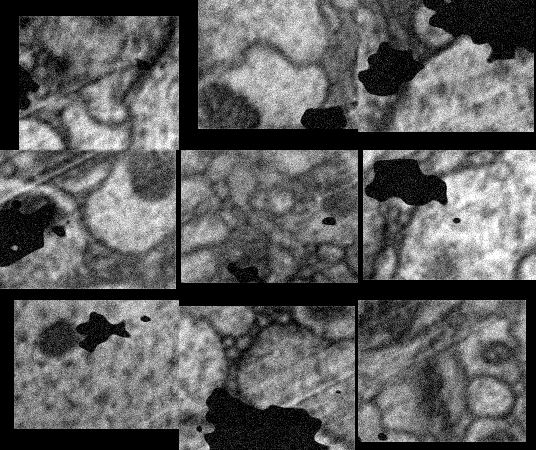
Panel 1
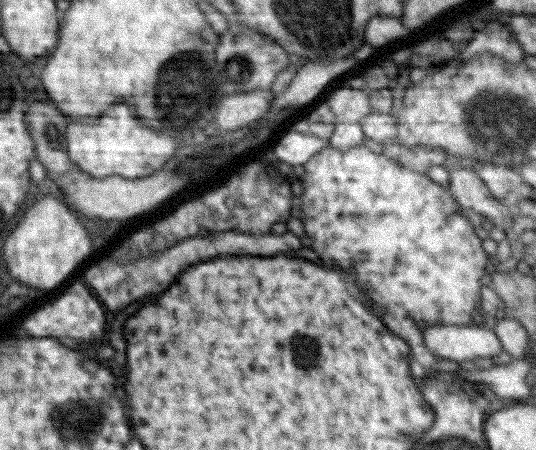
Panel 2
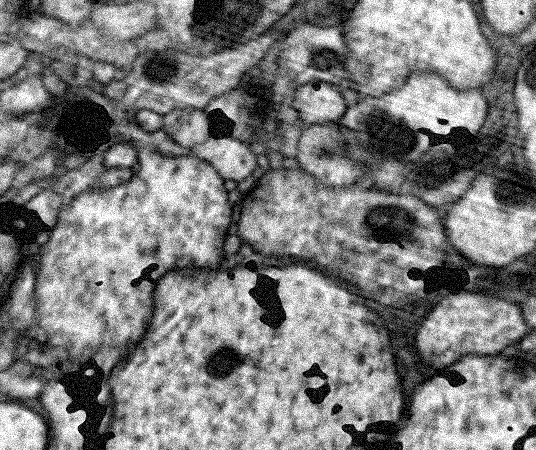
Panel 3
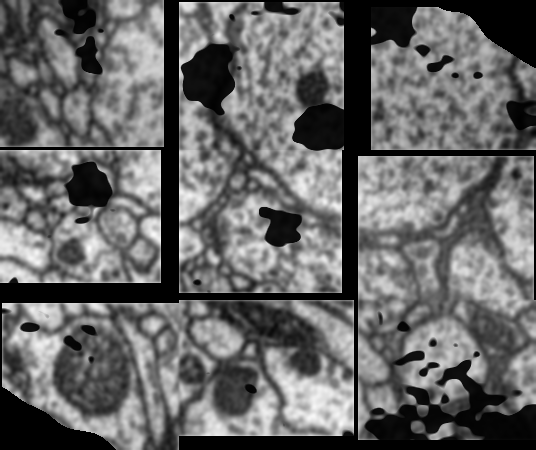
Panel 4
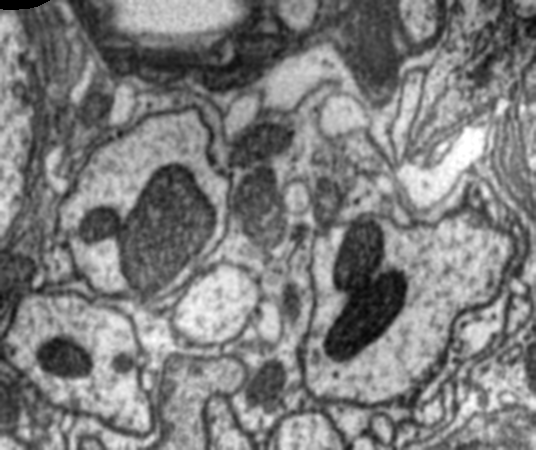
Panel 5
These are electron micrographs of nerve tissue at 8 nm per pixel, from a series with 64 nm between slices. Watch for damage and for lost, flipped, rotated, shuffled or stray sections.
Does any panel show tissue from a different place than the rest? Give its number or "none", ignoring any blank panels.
5

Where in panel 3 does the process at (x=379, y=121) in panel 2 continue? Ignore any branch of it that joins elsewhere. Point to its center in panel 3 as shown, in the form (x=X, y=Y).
(x=121, y=156)

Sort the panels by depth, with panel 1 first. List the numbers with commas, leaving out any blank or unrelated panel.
1, 3, 4, 2

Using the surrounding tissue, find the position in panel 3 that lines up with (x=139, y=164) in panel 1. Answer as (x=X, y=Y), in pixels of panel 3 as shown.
(x=499, y=176)

